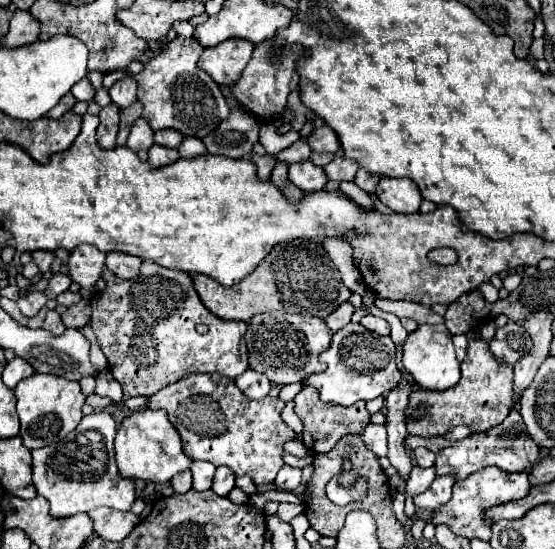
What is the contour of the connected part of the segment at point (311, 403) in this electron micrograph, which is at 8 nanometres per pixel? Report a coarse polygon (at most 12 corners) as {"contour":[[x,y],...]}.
{"contour":[[303,387],[295,413],[303,443],[327,453],[347,434],[369,425],[365,401],[351,407],[323,403]]}

